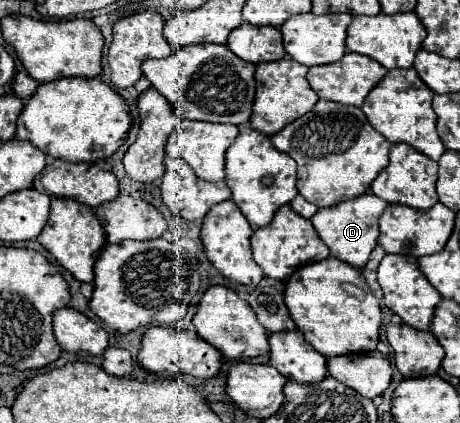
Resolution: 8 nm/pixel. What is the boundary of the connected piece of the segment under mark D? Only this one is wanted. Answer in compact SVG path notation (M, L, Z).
M365 193L361 197L343 201L335 207L327 207L327 209L319 209L313 215L313 227L317 229L319 237L323 239L323 243L331 249L331 255L361 269L365 267L373 247L377 245L377 235L379 235L379 215L383 213L383 209L387 207L387 203L383 199L379 199L373 193Z

